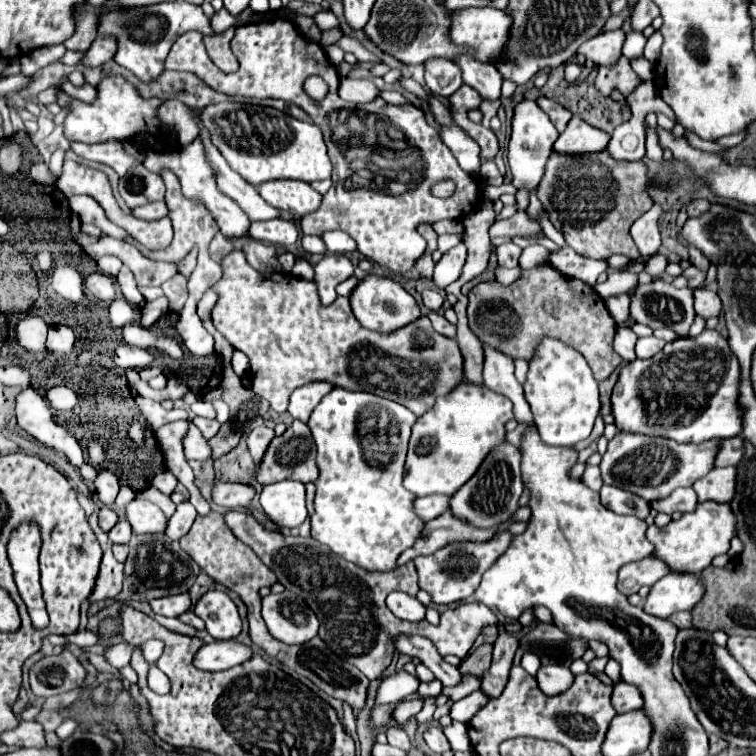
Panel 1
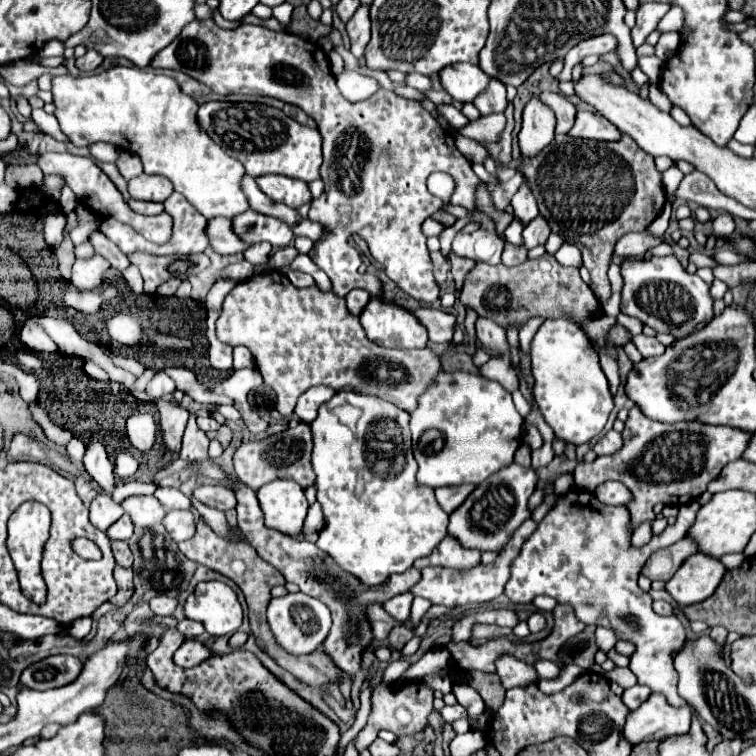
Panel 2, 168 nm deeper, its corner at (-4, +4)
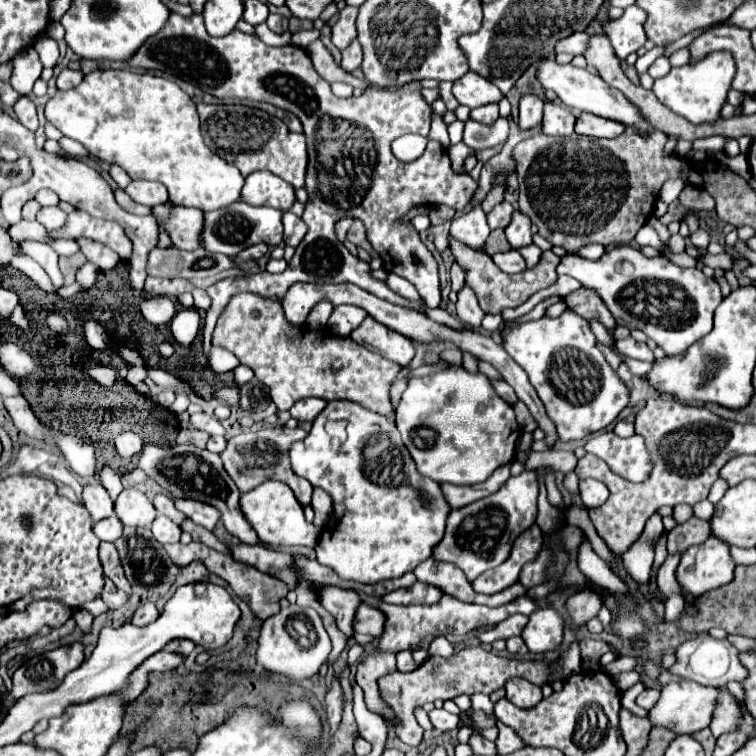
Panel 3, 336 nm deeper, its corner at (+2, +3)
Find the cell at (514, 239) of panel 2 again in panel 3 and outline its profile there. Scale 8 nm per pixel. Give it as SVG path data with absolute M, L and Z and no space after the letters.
M528 244L528 246L522 246L522 248L518 248L518 252L524 256L524 260L526 260L526 264L532 268L536 262L538 262L538 258L540 258L540 248L536 246L536 244Z

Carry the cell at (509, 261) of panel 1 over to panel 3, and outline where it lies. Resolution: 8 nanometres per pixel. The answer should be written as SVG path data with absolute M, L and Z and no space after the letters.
M508 250L508 252L494 254L492 260L496 262L496 266L498 266L502 272L508 272L508 274L516 274L516 272L526 270L526 262L524 262L524 258L520 256L518 250Z

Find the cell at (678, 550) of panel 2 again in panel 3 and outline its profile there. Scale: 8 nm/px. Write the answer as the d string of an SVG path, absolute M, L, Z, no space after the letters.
M690 518L668 532L668 554L682 554L690 546L702 544L710 536L710 522Z

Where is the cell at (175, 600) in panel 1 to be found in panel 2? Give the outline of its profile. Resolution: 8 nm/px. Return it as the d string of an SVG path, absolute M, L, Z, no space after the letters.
M154 597L154 599L150 599L150 609L158 617L172 615L172 611L176 609L176 605L178 605L178 601L172 599L172 597Z

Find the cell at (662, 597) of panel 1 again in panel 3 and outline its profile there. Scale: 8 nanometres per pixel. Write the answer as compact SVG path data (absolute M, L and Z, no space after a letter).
M710 536L704 544L686 550L676 568L676 580L682 590L696 598L708 590L728 584L736 566L728 550L728 544L714 536Z

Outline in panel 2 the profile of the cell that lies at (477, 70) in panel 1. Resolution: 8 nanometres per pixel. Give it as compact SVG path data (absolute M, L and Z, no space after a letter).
M492 79L492 85L488 85L488 93L482 93L480 97L476 97L474 105L478 107L478 111L482 115L504 113L506 105L508 105L508 101L506 101L506 87L498 79Z

